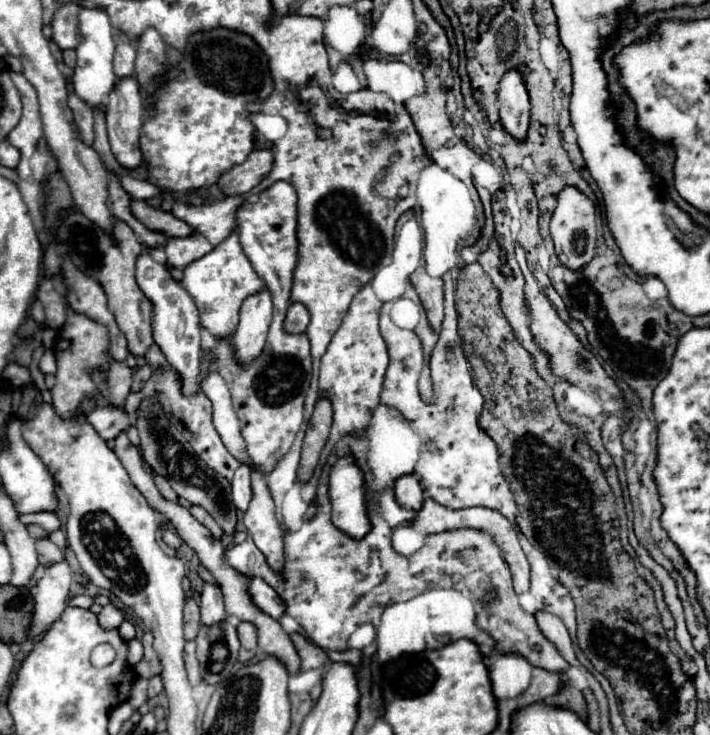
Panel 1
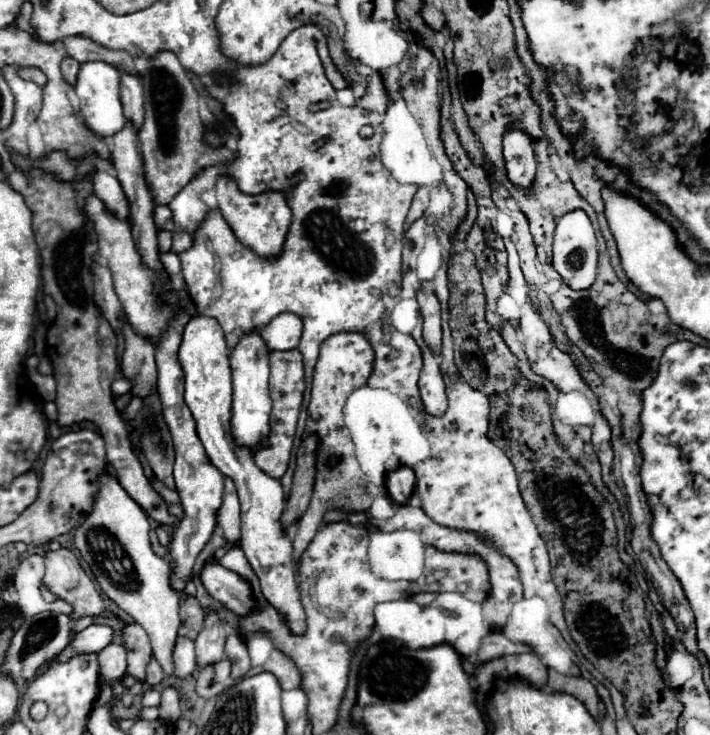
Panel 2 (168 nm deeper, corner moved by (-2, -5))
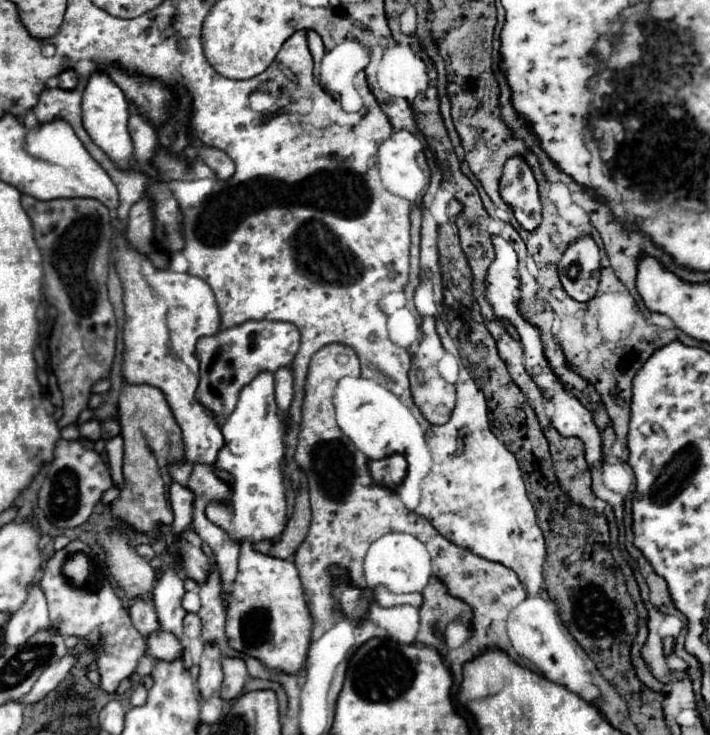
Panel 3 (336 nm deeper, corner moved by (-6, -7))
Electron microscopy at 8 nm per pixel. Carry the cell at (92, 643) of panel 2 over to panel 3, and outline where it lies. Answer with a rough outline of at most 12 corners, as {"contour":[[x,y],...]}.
{"contour":[[66,653],[44,669],[20,703],[36,703],[54,691],[78,657]]}

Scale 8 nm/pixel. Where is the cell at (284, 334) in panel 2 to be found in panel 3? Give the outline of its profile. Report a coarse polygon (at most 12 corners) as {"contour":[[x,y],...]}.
{"contour":[[246,321],[198,341],[196,397],[222,425],[260,371],[292,363],[300,331]]}

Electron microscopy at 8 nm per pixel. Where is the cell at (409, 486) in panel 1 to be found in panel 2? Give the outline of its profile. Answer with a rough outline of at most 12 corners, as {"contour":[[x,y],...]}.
{"contour":[[398,467],[386,475],[386,493],[406,503],[414,489],[414,471]]}

